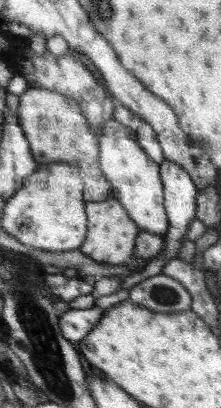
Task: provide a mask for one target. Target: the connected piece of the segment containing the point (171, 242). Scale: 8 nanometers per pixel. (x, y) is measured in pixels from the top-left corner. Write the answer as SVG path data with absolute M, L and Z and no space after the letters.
M167 159L160 163L160 174L161 180L165 182L166 213L169 213L170 220L169 232L165 233L163 237L163 241L165 241L165 249L157 258L148 261L144 269L127 276L120 283L120 289L128 289L130 291L132 287L139 282L160 274L166 263L171 259L176 258L176 253L180 251L182 240L187 237L190 224L194 221L194 215L196 215L196 191L198 191L198 189L196 189L197 186L193 181L191 174L187 170L182 169L182 166L178 165L177 162L168 161Z

